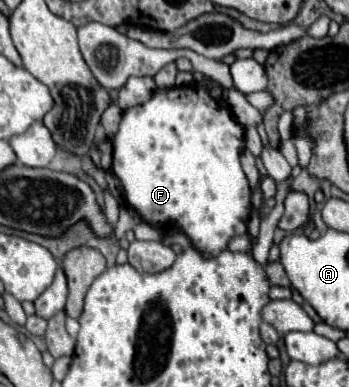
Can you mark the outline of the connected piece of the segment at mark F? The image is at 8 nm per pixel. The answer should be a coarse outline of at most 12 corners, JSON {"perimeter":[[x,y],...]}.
{"perimeter":[[203,84],[123,112],[113,174],[209,256],[247,232],[243,128]]}

